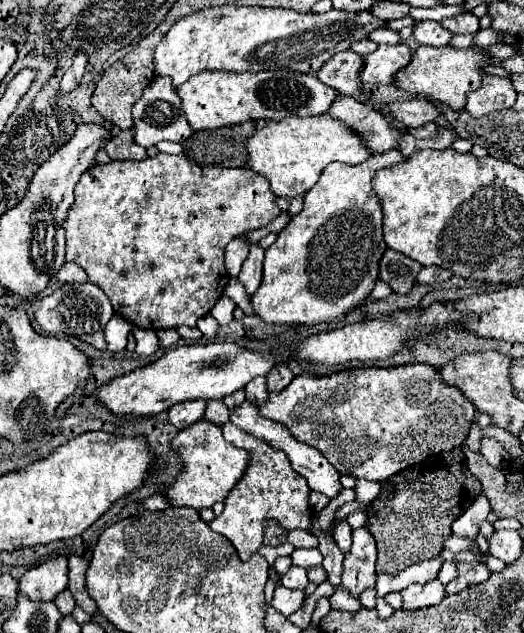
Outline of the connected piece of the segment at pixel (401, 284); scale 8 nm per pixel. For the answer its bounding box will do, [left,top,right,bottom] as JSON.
[378,248,422,294]

